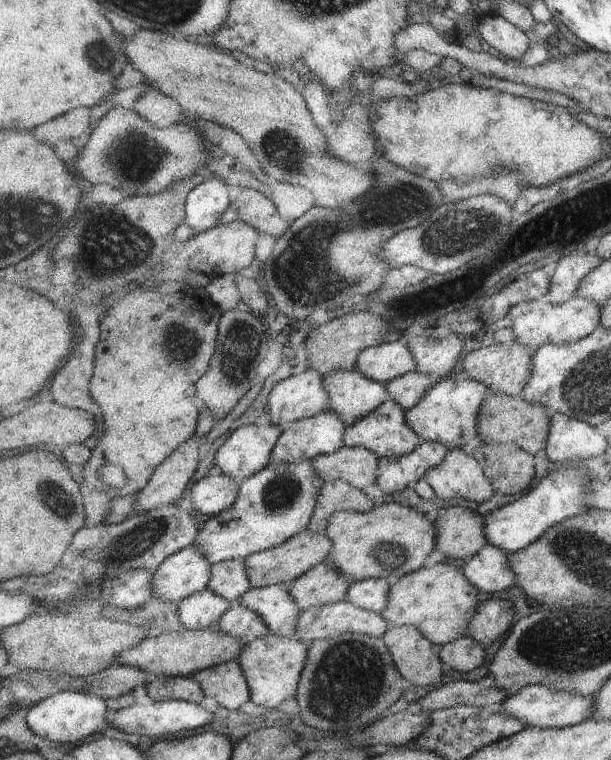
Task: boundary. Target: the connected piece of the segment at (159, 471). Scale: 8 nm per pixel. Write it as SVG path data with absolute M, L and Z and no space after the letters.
M193 435L179 446L172 456L156 468L149 484L138 494L137 512L145 512L161 505L173 505L181 500L199 464L199 450L207 442L207 435Z

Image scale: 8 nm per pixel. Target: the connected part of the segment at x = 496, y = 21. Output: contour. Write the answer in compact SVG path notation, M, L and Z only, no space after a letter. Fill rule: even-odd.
M481 14L476 33L484 40L487 49L505 59L519 62L529 50L529 36L525 34L525 31L509 22L509 19L503 18L500 14Z

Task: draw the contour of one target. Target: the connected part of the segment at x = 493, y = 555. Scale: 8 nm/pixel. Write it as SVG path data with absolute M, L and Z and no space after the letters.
M489 543L464 564L461 572L473 586L493 596L517 586L508 554Z

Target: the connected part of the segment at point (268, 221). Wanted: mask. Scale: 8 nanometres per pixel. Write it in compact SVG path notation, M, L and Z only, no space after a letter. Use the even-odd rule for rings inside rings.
M236 191L232 204L238 212L237 220L249 223L261 233L280 237L290 229L291 223L279 214L271 197L259 191Z

